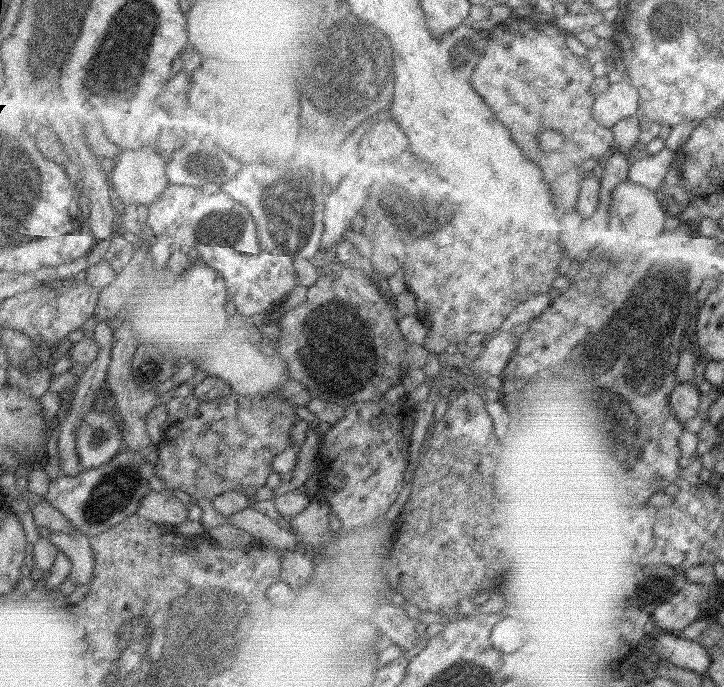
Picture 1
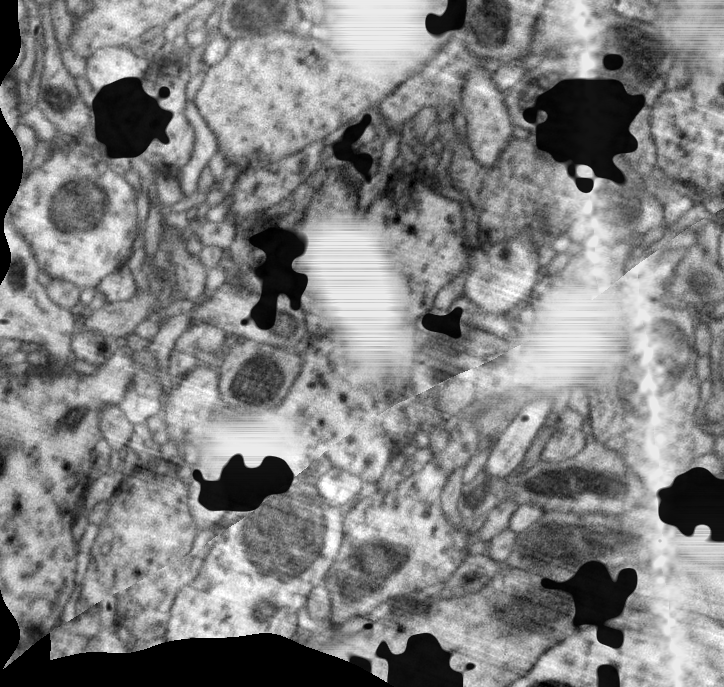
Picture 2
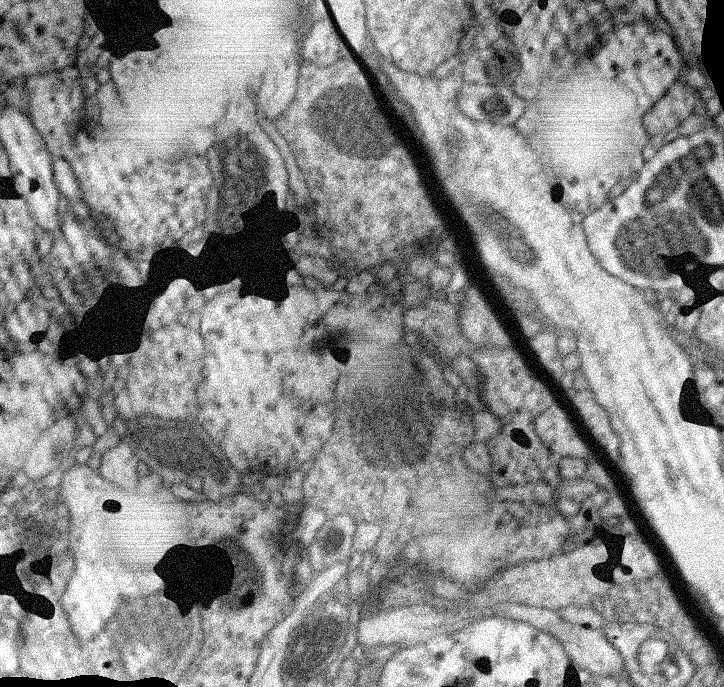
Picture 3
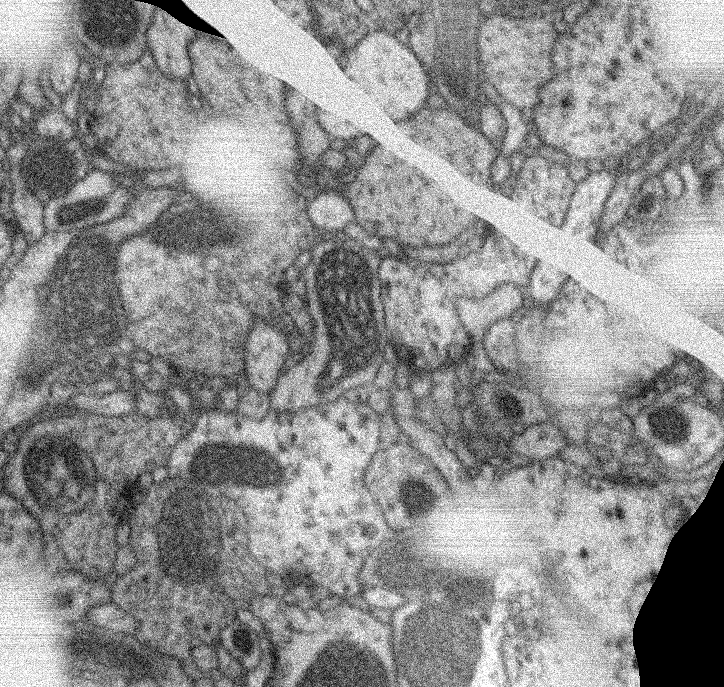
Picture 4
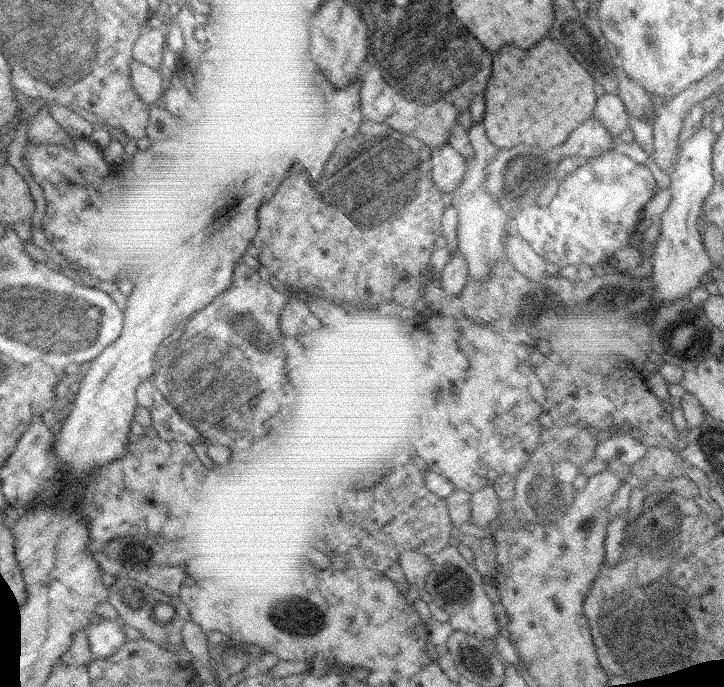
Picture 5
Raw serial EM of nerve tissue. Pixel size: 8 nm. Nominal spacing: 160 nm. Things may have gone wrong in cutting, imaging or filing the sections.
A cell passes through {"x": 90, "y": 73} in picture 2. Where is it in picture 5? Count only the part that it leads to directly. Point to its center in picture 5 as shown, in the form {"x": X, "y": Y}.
{"x": 678, "y": 262}

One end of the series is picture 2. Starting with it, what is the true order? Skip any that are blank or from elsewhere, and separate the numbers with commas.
2, 4, 3, 5, 1

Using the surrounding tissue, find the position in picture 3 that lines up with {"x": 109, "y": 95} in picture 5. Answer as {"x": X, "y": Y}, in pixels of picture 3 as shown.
{"x": 549, "y": 30}

